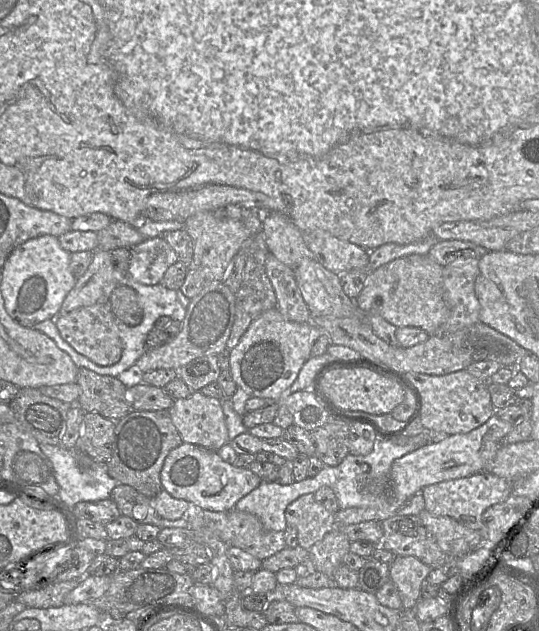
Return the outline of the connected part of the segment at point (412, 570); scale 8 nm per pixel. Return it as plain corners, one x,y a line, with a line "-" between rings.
395,556
390,563
390,579
398,588
403,610
415,608
421,585
430,571
430,566
413,556

